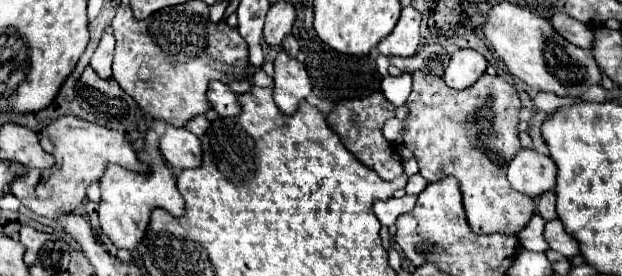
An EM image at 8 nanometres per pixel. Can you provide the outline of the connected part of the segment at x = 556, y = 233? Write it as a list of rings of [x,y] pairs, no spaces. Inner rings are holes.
[[[552,219],[552,223],[544,225],[544,239],[550,245],[550,249],[562,253],[564,257],[578,255],[578,243],[564,231],[560,219]]]

